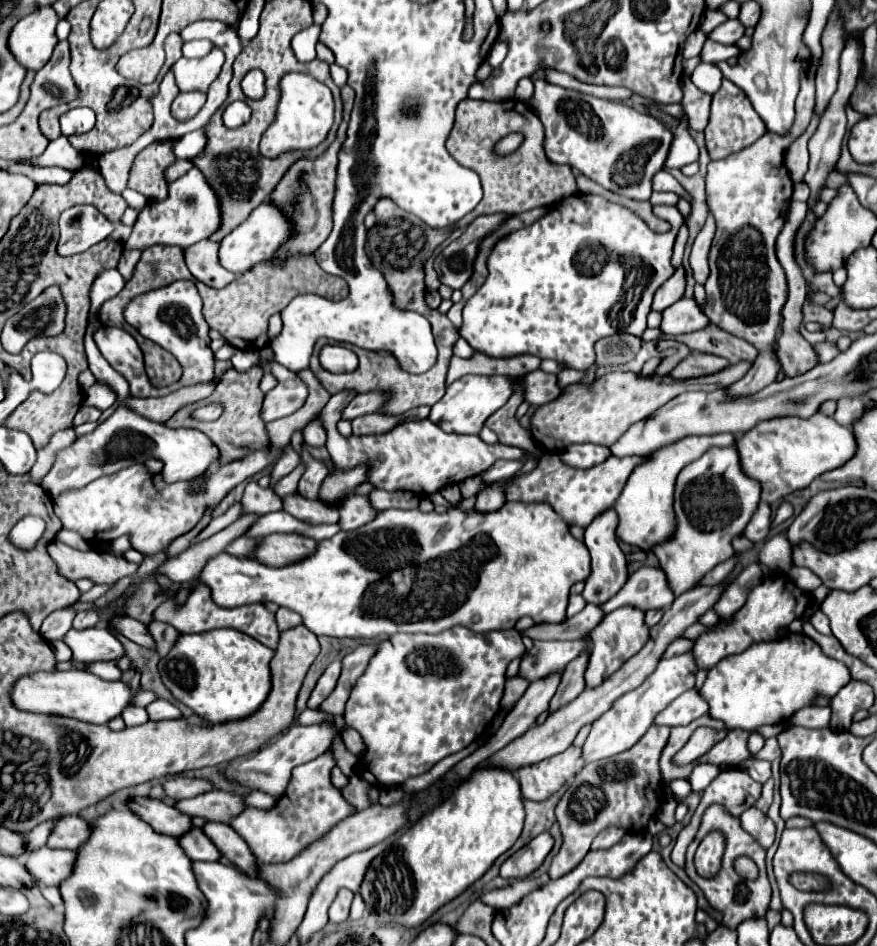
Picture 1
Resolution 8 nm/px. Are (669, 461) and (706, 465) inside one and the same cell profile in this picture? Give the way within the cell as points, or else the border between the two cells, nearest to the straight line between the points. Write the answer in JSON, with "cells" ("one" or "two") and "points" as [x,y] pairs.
{"cells":"two","points":[[675,517],[673,500],[675,482],[680,471],[690,463],[697,461],[701,454],[705,454],[707,450],[713,447],[735,446]]}

